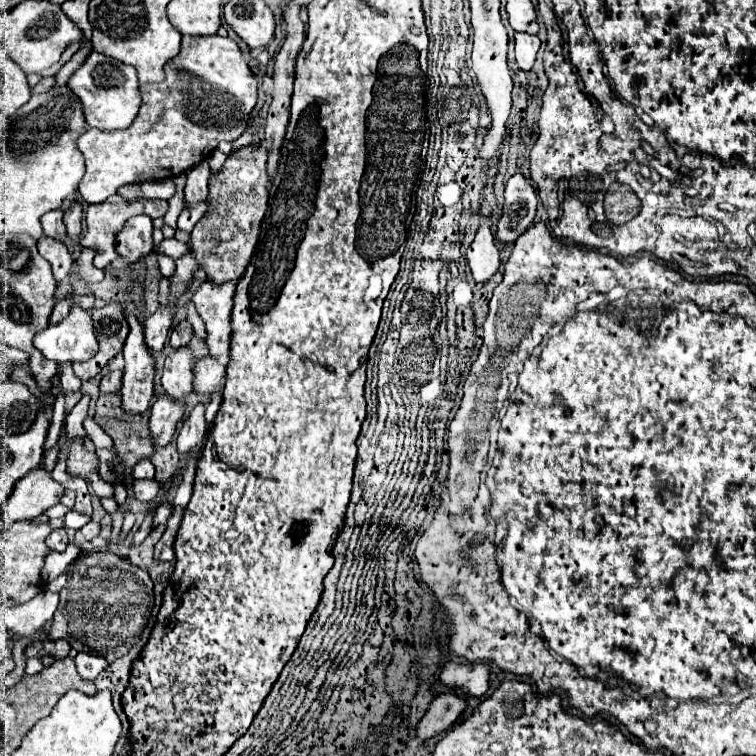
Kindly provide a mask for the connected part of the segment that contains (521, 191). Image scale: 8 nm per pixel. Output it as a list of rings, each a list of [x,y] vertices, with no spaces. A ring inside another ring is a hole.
[[[514,173],[504,189],[502,213],[496,225],[496,241],[514,243],[534,221],[538,197],[530,181],[522,173]]]

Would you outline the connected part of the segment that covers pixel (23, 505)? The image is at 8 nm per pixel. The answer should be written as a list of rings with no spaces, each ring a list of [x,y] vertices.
[[[34,469],[26,479],[20,479],[14,487],[12,497],[2,513],[4,525],[16,521],[32,521],[46,509],[56,505],[64,495],[64,487],[56,483],[48,471]]]

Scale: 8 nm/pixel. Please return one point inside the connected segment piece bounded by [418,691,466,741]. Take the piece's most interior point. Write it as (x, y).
(446, 708)

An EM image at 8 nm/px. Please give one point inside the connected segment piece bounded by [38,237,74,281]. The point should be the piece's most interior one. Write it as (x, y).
(55, 251)

